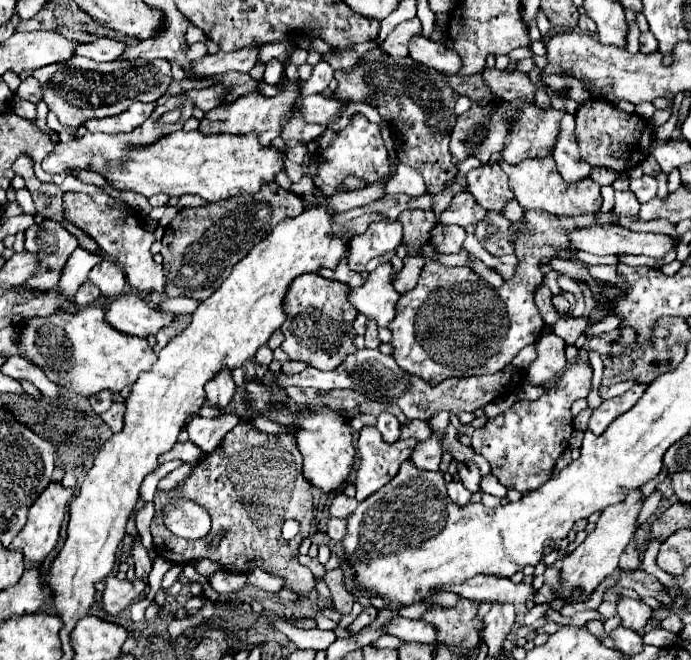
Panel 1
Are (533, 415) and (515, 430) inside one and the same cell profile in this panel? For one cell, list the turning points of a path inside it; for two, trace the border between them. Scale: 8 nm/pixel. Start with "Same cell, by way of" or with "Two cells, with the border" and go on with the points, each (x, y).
Same cell, by way of (525, 426)

